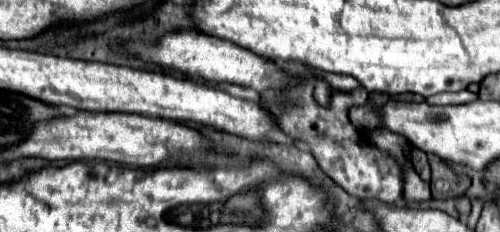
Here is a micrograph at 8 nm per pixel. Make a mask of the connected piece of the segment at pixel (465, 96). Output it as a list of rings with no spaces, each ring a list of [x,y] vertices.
[[[461,90],[461,92],[445,92],[445,94],[437,94],[437,96],[431,96],[427,102],[429,104],[441,104],[441,106],[447,106],[447,104],[467,104],[467,102],[473,102],[477,100],[479,96],[469,92],[469,90]]]

